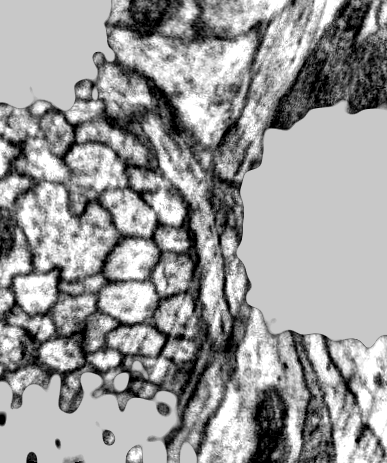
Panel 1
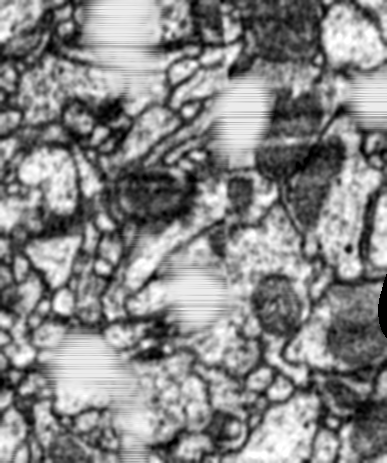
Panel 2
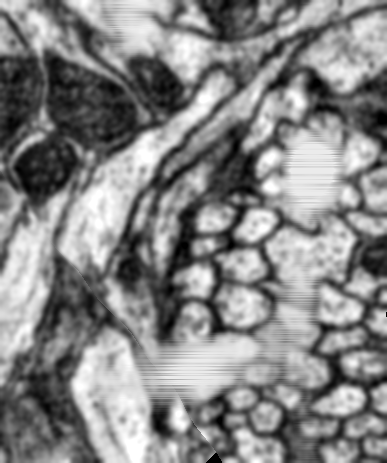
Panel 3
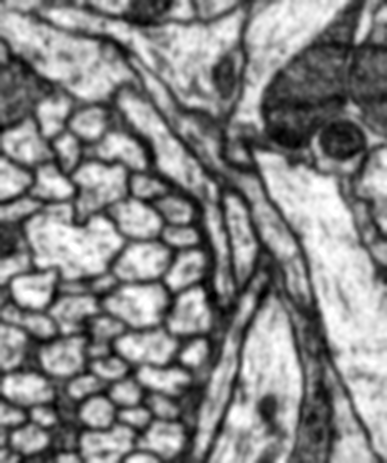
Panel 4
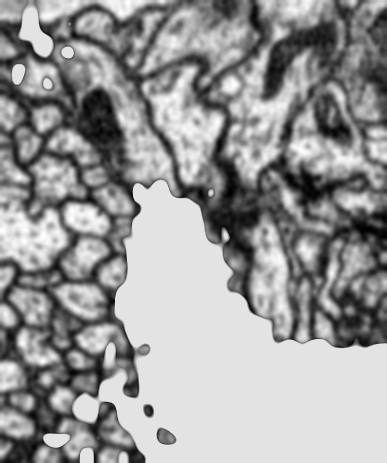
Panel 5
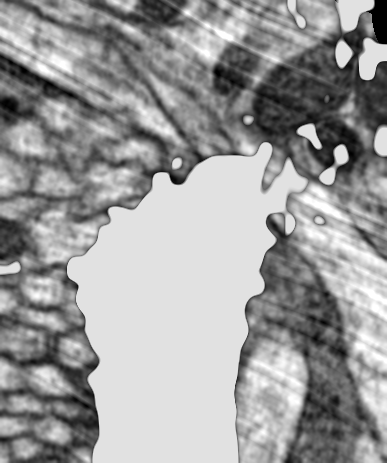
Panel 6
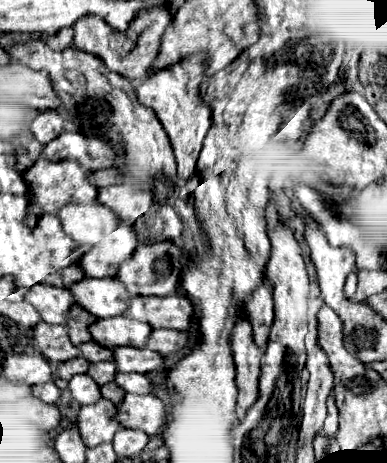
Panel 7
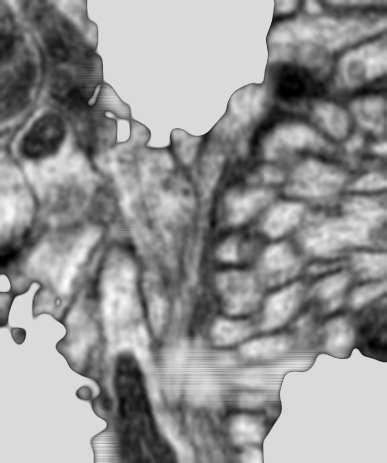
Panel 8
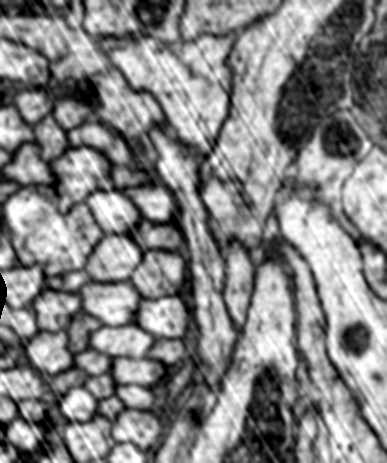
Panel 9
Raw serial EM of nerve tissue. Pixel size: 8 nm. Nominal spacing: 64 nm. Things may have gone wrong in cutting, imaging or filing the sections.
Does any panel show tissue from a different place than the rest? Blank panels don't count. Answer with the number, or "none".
2

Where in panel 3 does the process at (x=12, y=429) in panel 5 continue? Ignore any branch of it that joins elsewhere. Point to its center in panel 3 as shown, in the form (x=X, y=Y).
(x=336, y=454)

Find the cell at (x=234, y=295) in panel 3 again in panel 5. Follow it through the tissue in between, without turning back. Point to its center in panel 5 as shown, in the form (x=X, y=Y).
(x=87, y=301)

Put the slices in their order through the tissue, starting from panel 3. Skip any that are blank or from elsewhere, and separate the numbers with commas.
3, 6, 4, 1, 9, 8, 7, 5

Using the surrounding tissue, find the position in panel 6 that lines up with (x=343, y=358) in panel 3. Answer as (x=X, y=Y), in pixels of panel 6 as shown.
(x=51, y=337)

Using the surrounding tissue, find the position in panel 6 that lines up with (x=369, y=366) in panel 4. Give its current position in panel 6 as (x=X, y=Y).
(x=382, y=368)

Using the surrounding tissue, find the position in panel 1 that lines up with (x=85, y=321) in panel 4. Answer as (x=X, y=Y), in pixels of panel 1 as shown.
(x=90, y=320)

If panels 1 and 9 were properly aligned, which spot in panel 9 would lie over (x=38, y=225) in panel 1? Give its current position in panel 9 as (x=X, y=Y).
(x=33, y=225)

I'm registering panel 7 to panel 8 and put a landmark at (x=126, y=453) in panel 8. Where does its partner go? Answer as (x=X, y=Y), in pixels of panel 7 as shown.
(x=290, y=438)

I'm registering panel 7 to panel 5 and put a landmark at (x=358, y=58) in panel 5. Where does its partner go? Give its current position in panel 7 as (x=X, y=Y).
(x=371, y=61)

